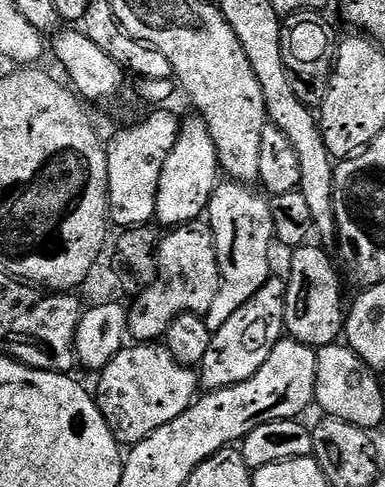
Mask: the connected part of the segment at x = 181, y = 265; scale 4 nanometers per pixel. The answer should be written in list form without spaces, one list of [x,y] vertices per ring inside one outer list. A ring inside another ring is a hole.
[[[197,221],[171,228],[161,238],[158,256],[158,274],[150,288],[157,315],[144,311],[143,298],[131,300],[127,308],[128,334],[136,343],[151,343],[168,332],[175,316],[185,313],[204,315],[210,309],[220,288],[220,262],[214,245],[214,233],[207,222]]]

